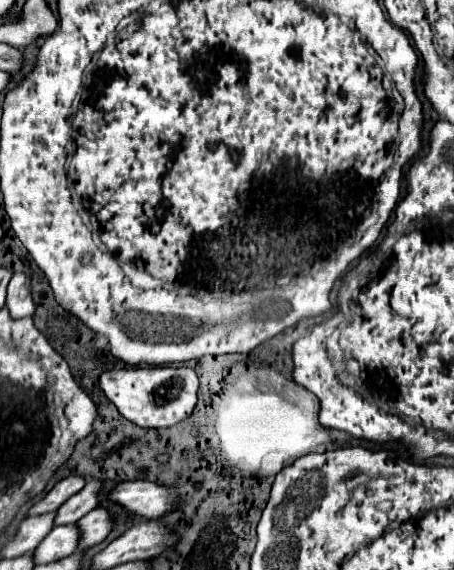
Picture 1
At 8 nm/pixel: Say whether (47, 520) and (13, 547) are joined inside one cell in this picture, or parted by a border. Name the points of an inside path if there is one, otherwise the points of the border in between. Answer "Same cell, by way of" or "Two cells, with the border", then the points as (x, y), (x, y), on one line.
Same cell, by way of (23, 545)

